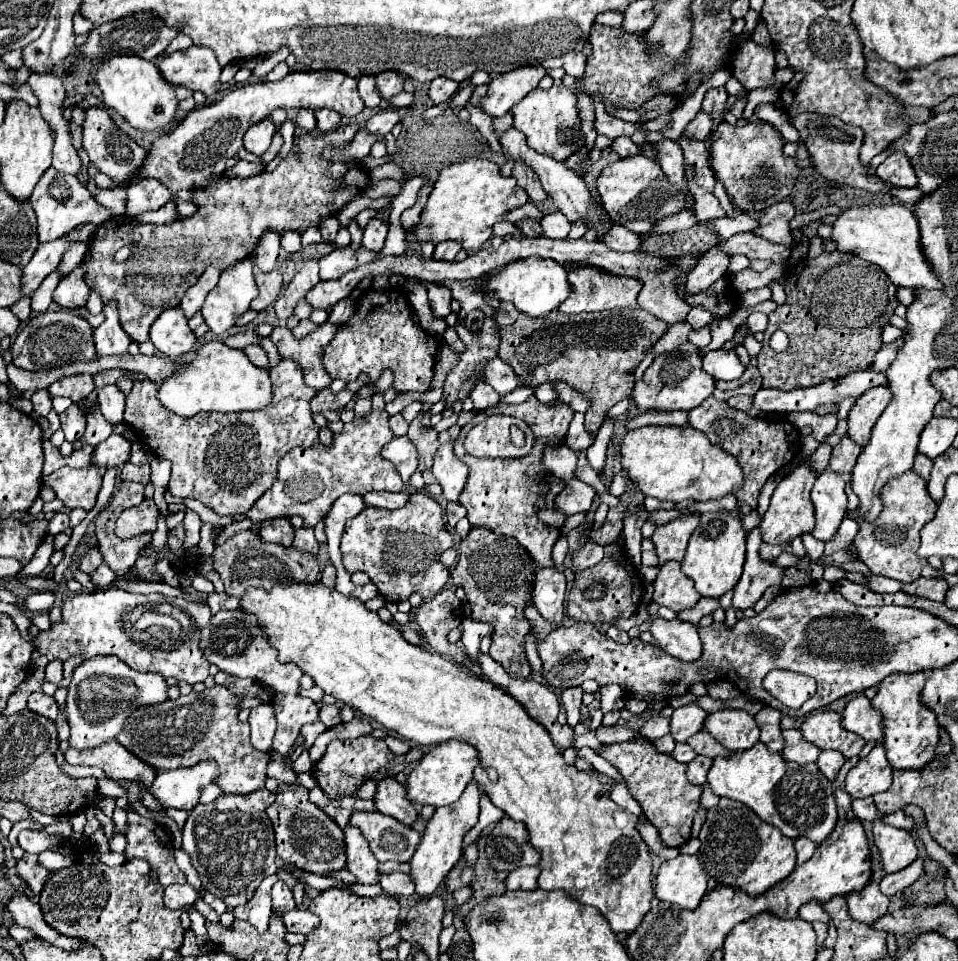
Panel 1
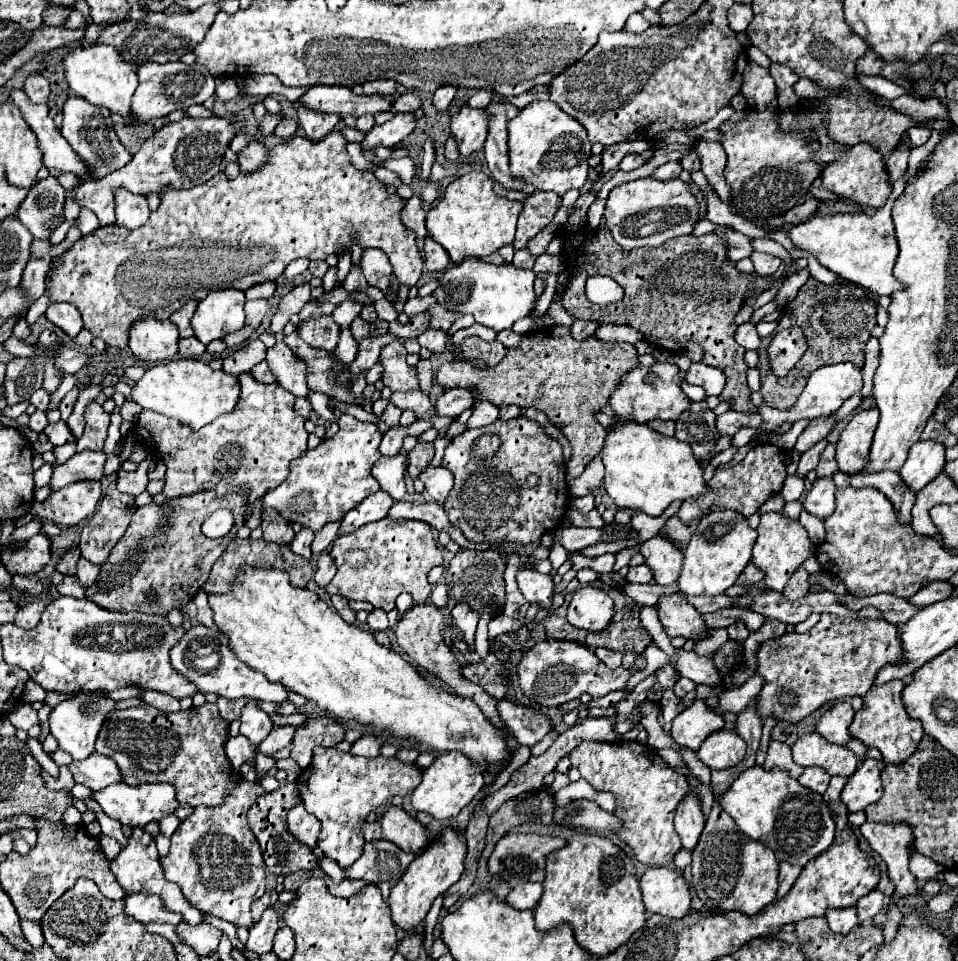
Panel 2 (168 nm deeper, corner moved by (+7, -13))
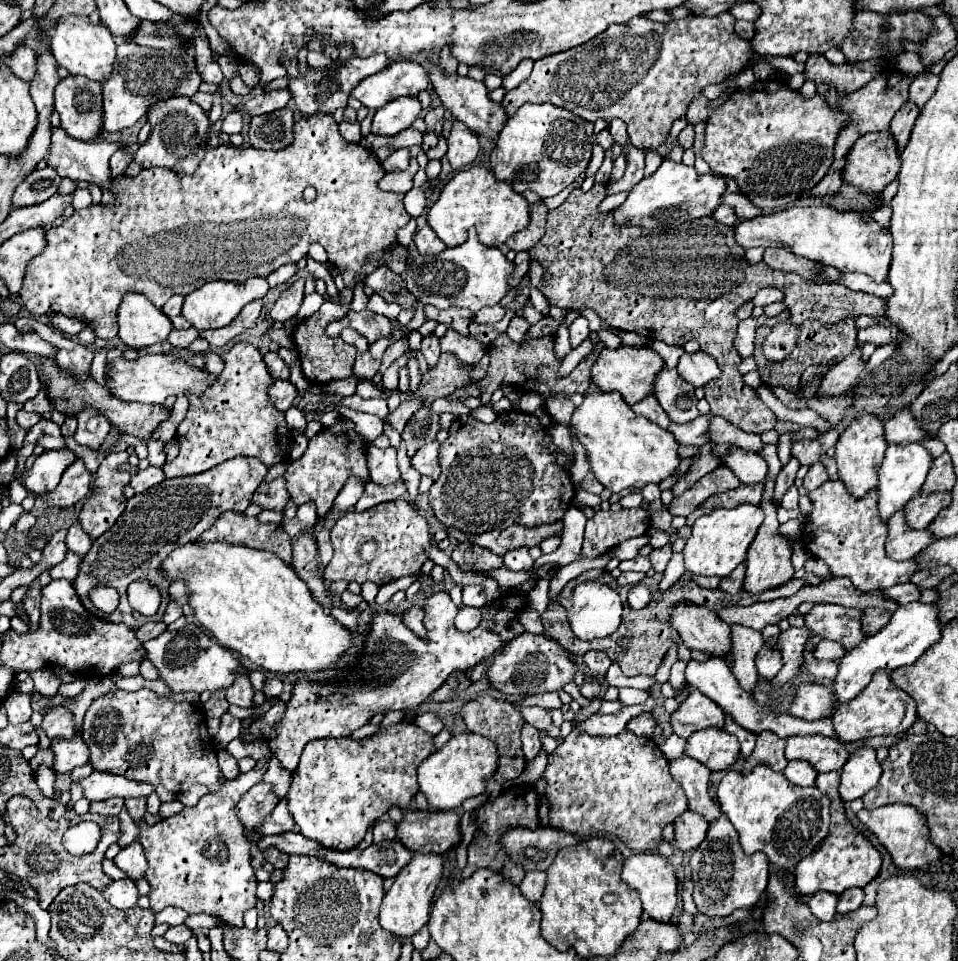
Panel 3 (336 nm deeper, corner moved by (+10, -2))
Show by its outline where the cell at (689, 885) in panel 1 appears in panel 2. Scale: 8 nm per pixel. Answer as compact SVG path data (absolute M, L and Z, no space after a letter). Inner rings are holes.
M651 867L639 881L643 905L651 913L681 919L689 913L691 893L685 877L667 867Z

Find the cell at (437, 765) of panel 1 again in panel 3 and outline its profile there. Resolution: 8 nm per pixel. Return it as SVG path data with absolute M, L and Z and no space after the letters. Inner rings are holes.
M462 732L452 736L446 746L420 764L418 784L434 810L454 810L462 806L466 798L478 796L486 790L490 776L494 776L494 768L498 768L498 750L494 742L474 732Z

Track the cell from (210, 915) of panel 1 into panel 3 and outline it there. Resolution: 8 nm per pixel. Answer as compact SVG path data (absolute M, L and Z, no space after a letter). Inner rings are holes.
M182 924L182 926L172 926L172 928L168 928L166 934L164 934L164 940L172 942L172 944L184 944L184 942L190 940L192 936L194 936L194 932L188 930L188 928Z

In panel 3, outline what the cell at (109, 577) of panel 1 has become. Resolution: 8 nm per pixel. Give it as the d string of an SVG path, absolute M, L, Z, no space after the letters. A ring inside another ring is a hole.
M76 522L68 528L68 536L66 536L66 546L70 550L74 550L78 556L84 556L90 550L92 538L82 530L82 526Z

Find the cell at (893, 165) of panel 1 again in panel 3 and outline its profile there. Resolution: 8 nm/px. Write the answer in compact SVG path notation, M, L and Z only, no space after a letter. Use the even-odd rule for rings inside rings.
M910 100L894 114L894 120L892 120L892 124L890 124L890 132L892 132L894 138L898 140L898 148L900 148L900 150L904 150L904 146L908 144L910 132L912 132L912 126L914 126L918 114L920 114L918 106L916 106L914 102L910 102Z

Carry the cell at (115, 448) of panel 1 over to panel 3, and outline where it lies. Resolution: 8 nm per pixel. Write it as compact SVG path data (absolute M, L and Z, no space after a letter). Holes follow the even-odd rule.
M52 450L52 452L44 452L42 456L36 458L34 466L20 478L22 486L36 494L38 498L46 496L48 492L52 492L58 482L62 472L76 460L72 450Z

